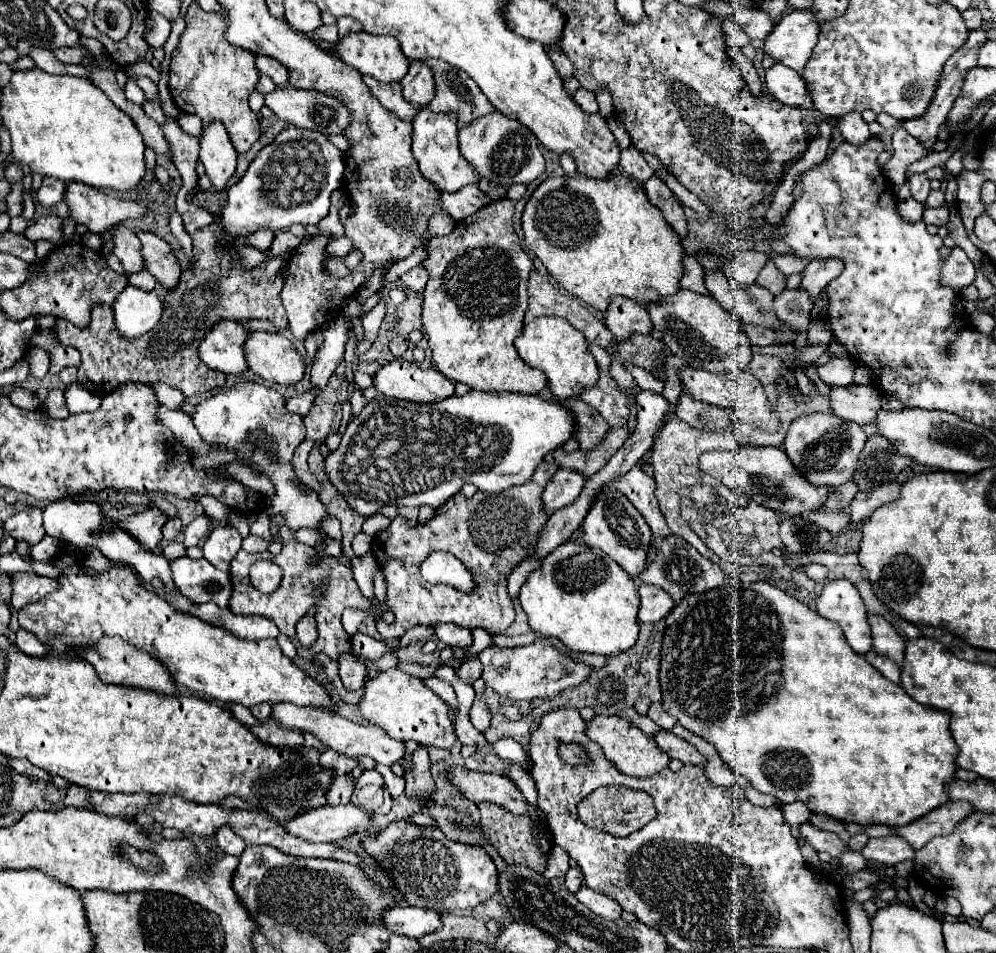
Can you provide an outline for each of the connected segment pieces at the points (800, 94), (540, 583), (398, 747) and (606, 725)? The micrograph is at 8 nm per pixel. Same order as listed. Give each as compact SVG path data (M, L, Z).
M773 64L765 74L765 86L781 104L799 106L811 110L813 114L819 114L811 104L803 78L797 72L791 72L791 68L783 64Z
M565 542L545 556L543 566L537 572L529 574L529 580L523 584L519 594L521 606L529 618L529 626L541 634L561 640L573 652L589 652L589 654L605 654L613 656L631 648L639 636L639 592L629 574L611 560L605 552L589 548L579 542Z
M275 704L273 714L275 720L279 720L285 728L297 728L301 732L311 732L315 734L325 746L345 754L345 756L369 756L379 764L393 766L405 756L405 742L393 740L375 724L361 724L361 722L351 722L341 718L335 712L327 710L317 710L317 708L307 708L307 706L295 706L295 704Z
M595 716L591 722L587 722L587 734L591 740L599 742L607 760L619 768L619 772L629 776L653 776L655 772L669 766L669 756L659 750L655 740L647 734L643 734L635 724L631 724L627 718L621 716Z

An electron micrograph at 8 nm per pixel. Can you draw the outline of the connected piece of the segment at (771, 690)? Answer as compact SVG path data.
M747 582L747 584L731 584L721 586L703 594L689 594L677 604L667 620L667 632L661 650L661 690L663 690L663 706L671 712L681 726L691 730L693 734L701 736L703 740L711 742L721 756L737 774L745 776L751 786L759 792L777 796L783 804L787 802L809 802L805 804L815 814L827 814L841 822L855 822L861 826L869 824L885 824L885 826L907 826L917 818L925 816L927 812L935 810L941 804L951 802L945 784L955 778L955 756L957 744L949 732L951 716L945 710L937 710L933 706L921 706L915 702L907 692L887 680L881 672L877 672L871 664L867 664L865 656L851 650L847 644L843 630L819 616L807 604L799 602L797 598L789 596L787 592L779 590L769 582Z

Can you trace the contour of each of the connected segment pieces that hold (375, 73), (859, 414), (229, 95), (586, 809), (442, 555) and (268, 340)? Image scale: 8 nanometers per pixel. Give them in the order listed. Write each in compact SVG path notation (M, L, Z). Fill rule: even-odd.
M367 32L345 36L337 42L337 56L363 76L385 84L399 82L409 70L409 60L393 36L373 36Z
M871 384L871 386L833 386L829 388L829 402L831 402L831 412L841 416L843 420L851 420L857 424L875 424L875 414L881 408L881 392Z
M191 2L185 14L185 30L171 54L169 90L177 108L199 116L203 128L209 122L223 122L235 150L245 154L261 136L259 116L249 108L249 94L259 82L259 70L255 68L253 52L227 44L225 30L227 20L221 14L205 12L197 2Z
M605 786L595 790L593 794L589 794L579 806L579 818L583 820L583 824L597 828L601 832L609 832L613 836L629 836L635 830L641 830L649 820L655 818L655 806L653 806L653 798L647 792L639 792L639 790L631 790L627 786Z
M433 552L421 564L421 574L427 582L451 584L463 592L469 592L473 588L473 576L453 554L447 552Z
M251 332L245 344L245 356L251 372L263 380L291 386L305 376L305 360L293 342L279 332Z

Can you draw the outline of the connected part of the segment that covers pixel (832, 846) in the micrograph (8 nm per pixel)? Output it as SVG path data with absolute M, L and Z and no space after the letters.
M809 822L801 824L799 826L799 832L801 836L805 836L811 846L817 850L817 852L827 852L831 854L833 858L839 858L845 850L847 850L847 842L841 840L841 848L839 848L839 836L835 836L833 832L825 832L825 830L819 830L815 826L811 826Z

